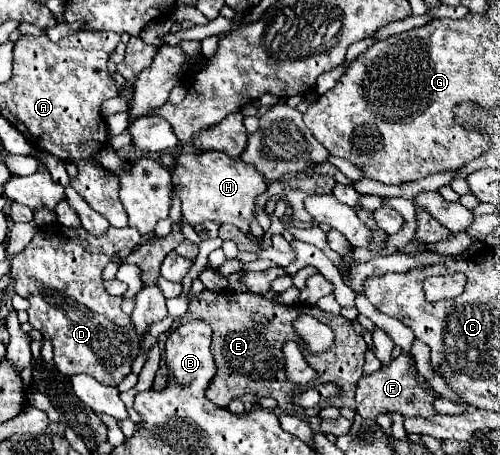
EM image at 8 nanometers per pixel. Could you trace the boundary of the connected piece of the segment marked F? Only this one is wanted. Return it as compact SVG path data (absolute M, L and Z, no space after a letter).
M401 354L397 358L391 358L391 362L387 366L381 366L375 374L359 378L357 394L355 394L357 412L363 418L377 418L383 412L399 412L405 418L413 418L413 416L429 418L429 416L435 416L437 410L433 408L433 402L437 400L437 396L433 392L425 392L417 384L417 380L411 376L413 366L415 366L413 354Z

